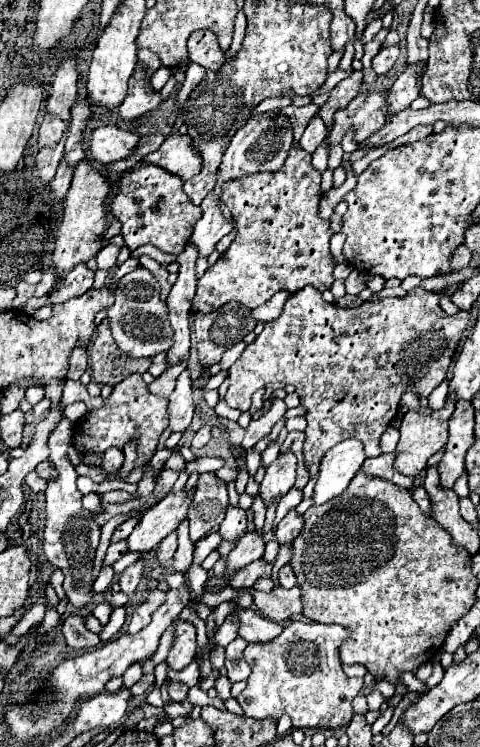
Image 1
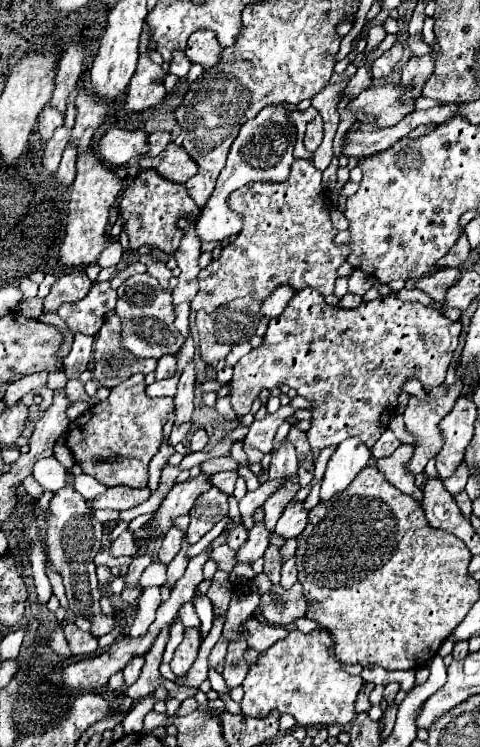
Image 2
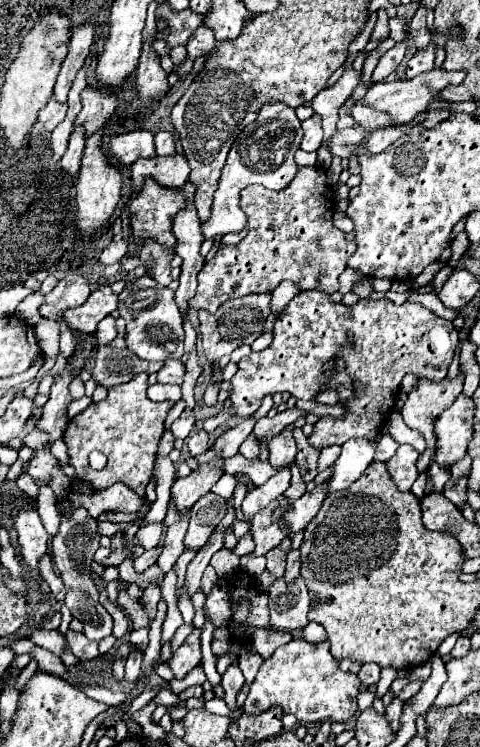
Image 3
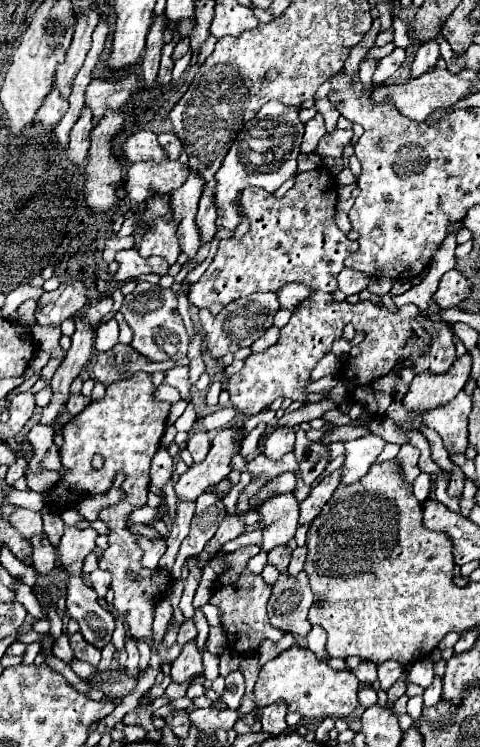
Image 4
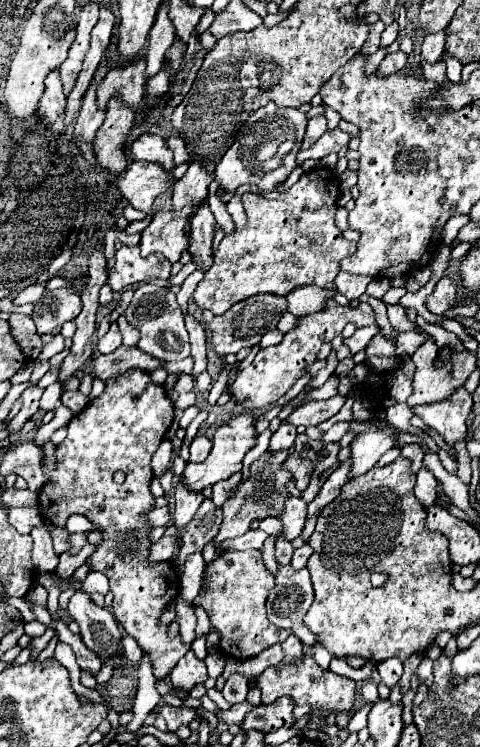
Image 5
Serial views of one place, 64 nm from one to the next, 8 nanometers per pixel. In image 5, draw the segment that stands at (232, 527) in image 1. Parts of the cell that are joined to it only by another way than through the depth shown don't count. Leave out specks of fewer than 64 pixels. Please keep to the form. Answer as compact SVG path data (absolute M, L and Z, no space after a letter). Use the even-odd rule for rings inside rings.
M260 550L222 552L210 566L206 566L206 594L198 596L194 604L200 604L210 612L212 626L220 632L220 648L238 660L258 656L264 648L286 640L292 632L274 626L266 616L266 598L274 588L274 578L260 566Z

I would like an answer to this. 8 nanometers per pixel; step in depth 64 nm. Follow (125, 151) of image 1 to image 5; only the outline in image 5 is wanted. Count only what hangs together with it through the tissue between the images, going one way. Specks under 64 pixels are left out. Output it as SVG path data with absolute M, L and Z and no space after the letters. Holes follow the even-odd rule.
M142 134L138 140L134 140L130 144L130 156L134 156L136 160L160 162L160 164L164 164L166 170L174 168L172 150L166 146L164 138L154 136L154 134Z

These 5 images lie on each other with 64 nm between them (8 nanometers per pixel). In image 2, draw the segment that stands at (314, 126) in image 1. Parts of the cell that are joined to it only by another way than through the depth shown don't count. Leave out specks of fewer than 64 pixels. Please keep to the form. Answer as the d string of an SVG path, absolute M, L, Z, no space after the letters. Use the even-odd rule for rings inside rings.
M316 116L312 122L308 122L308 128L306 128L306 136L304 136L304 146L308 152L314 152L320 142L322 142L322 116Z

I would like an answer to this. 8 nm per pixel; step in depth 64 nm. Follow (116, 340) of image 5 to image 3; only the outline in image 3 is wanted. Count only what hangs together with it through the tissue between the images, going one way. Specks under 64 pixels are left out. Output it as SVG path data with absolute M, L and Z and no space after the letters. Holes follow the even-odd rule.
M104 318L100 324L98 324L98 330L96 330L96 342L98 344L108 344L116 338L116 326L114 326L114 318Z

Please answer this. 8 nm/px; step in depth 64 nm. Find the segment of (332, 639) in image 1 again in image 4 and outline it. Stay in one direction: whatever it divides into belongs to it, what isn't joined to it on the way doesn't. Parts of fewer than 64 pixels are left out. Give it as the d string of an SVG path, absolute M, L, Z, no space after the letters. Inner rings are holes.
M296 644L260 668L252 694L256 708L284 700L288 712L298 712L302 718L346 718L358 706L358 686L360 682L352 672L334 670L328 666L328 658L320 660L310 648Z

